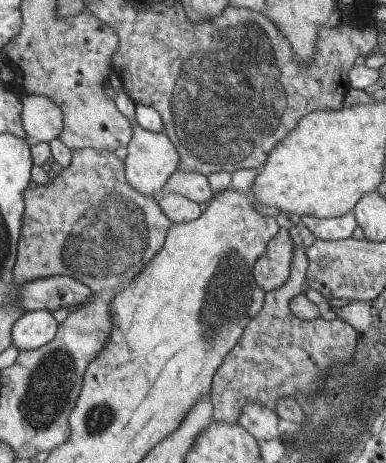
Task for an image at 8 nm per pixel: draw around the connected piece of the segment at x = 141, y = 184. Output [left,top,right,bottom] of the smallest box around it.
[116,91,181,199]

